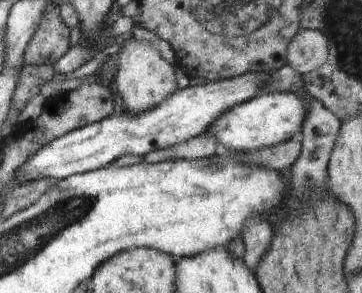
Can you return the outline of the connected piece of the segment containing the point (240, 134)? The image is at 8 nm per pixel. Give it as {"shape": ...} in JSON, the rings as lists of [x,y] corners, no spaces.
{"shape":[[[302,92],[260,93],[258,97],[222,113],[210,130],[212,130],[212,135],[218,139],[221,149],[240,151],[240,153],[254,151],[254,149],[270,147],[270,145],[300,136],[303,119],[306,119],[306,111],[308,111],[308,101]]]}

